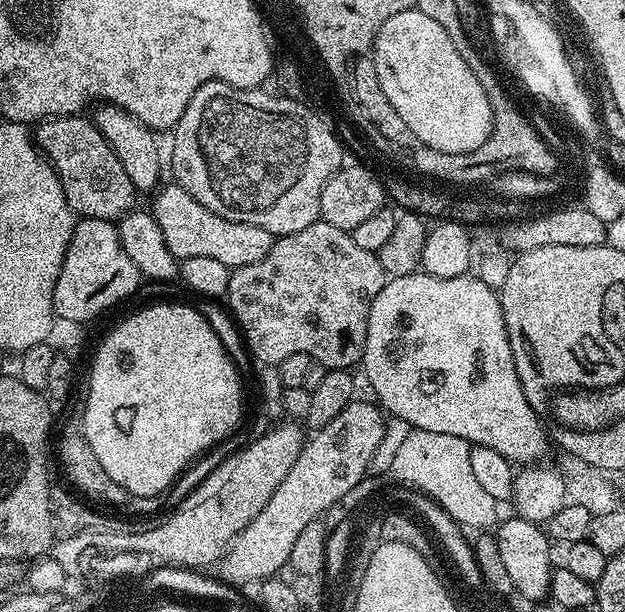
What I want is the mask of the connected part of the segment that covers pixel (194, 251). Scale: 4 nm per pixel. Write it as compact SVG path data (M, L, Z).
M174 184L160 185L154 191L151 211L165 235L165 244L169 244L169 252L178 260L189 256L210 256L232 268L245 264L257 264L273 248L276 235L265 232L265 228L257 228L257 224L245 224L237 220L225 220L225 216L217 216L217 212L209 212L205 204L197 204L185 188Z

